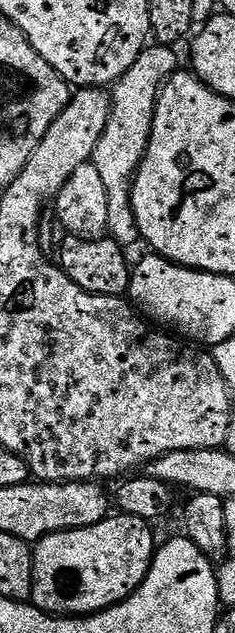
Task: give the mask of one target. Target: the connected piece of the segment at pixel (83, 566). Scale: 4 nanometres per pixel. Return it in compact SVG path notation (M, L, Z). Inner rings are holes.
M127 515L111 516L109 519L96 523L92 527L83 529L69 529L63 533L53 533L45 537L43 541L37 542L34 549L34 592L32 594L33 604L39 609L45 609L47 613L61 615L64 617L84 617L91 613L103 613L105 609L110 609L117 605L119 601L126 601L133 593L138 592L138 588L146 582L146 576L149 575L152 566L156 561L156 544L154 545L154 533L151 522L143 518L131 517Z

